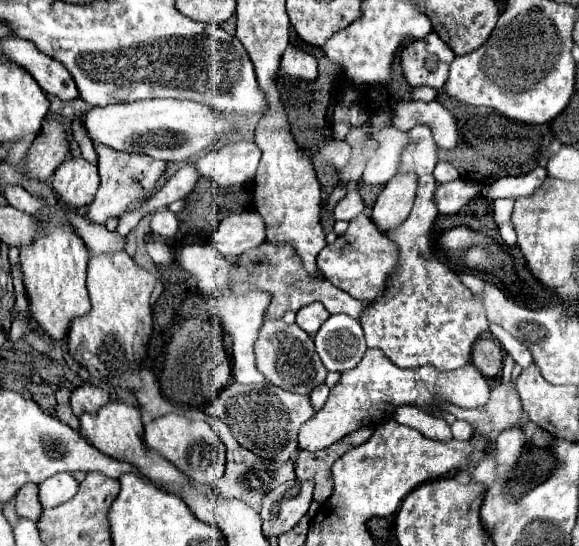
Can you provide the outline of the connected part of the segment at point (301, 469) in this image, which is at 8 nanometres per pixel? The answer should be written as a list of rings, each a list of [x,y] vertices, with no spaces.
[[[358,428],[356,432],[350,432],[330,448],[324,448],[320,452],[308,452],[300,450],[296,458],[296,476],[300,480],[310,480],[316,484],[314,490],[314,500],[318,504],[324,504],[332,496],[332,478],[330,478],[330,468],[334,460],[338,460],[342,454],[348,450],[364,444],[372,436],[372,428]]]

